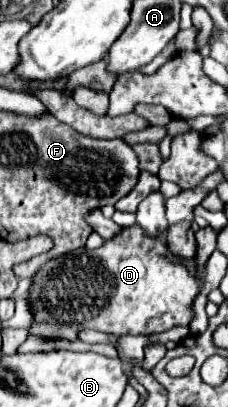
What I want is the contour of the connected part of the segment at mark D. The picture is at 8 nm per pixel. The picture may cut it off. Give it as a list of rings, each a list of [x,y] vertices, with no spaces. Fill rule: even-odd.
[[[133,225],[93,251],[83,247],[51,257],[39,267],[29,287],[29,305],[35,319],[29,335],[75,341],[85,329],[113,335],[149,335],[175,325],[189,325],[191,303],[201,283],[195,281],[193,259],[179,261],[167,251],[165,243],[147,241],[139,225]]]

